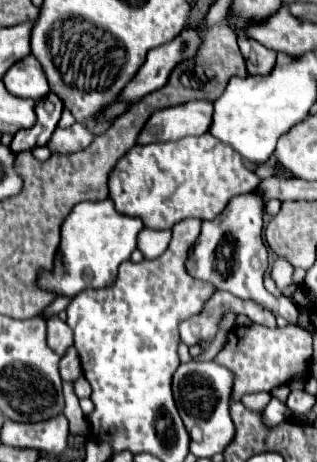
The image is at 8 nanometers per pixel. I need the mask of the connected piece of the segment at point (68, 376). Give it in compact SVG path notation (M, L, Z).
M70 348L66 352L66 356L60 360L60 376L64 382L74 382L82 376L82 368L78 362L78 352L74 348Z

